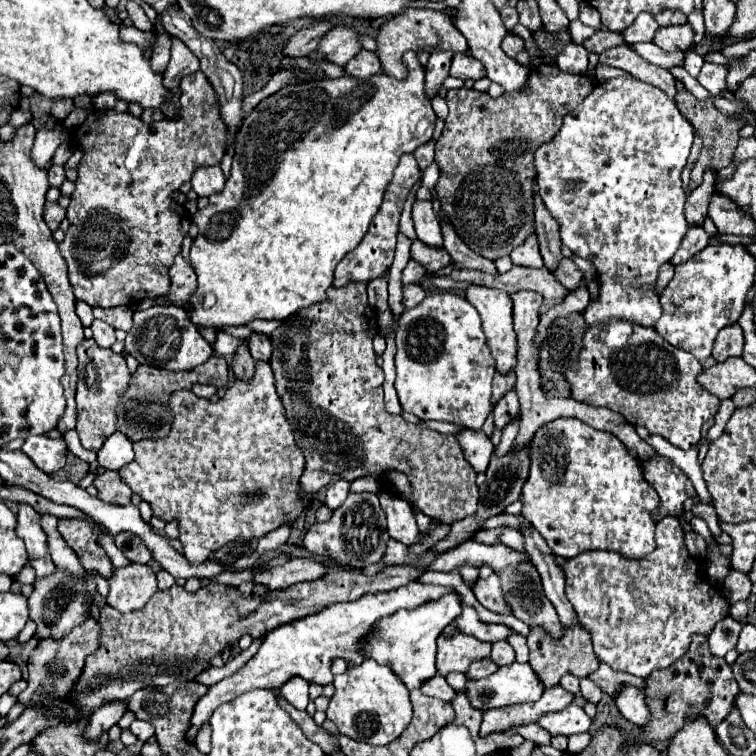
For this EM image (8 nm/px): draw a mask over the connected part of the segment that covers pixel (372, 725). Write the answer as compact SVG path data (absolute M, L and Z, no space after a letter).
M366 658L360 666L348 668L344 676L346 684L336 688L334 696L330 698L326 718L336 724L340 734L358 742L384 746L396 740L412 718L412 704L406 686L396 678L390 666L382 666L372 658Z

